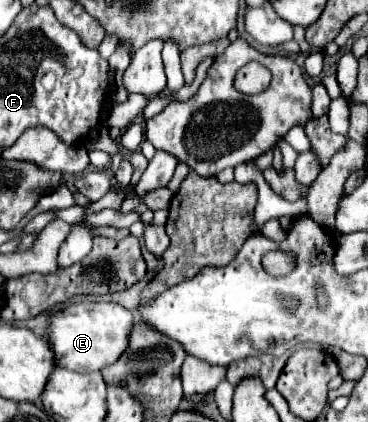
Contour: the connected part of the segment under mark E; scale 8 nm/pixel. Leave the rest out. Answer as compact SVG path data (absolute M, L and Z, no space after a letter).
M80 302L52 314L48 326L48 340L54 348L60 368L74 372L100 372L104 366L114 364L128 348L128 334L134 324L130 310L112 302Z

